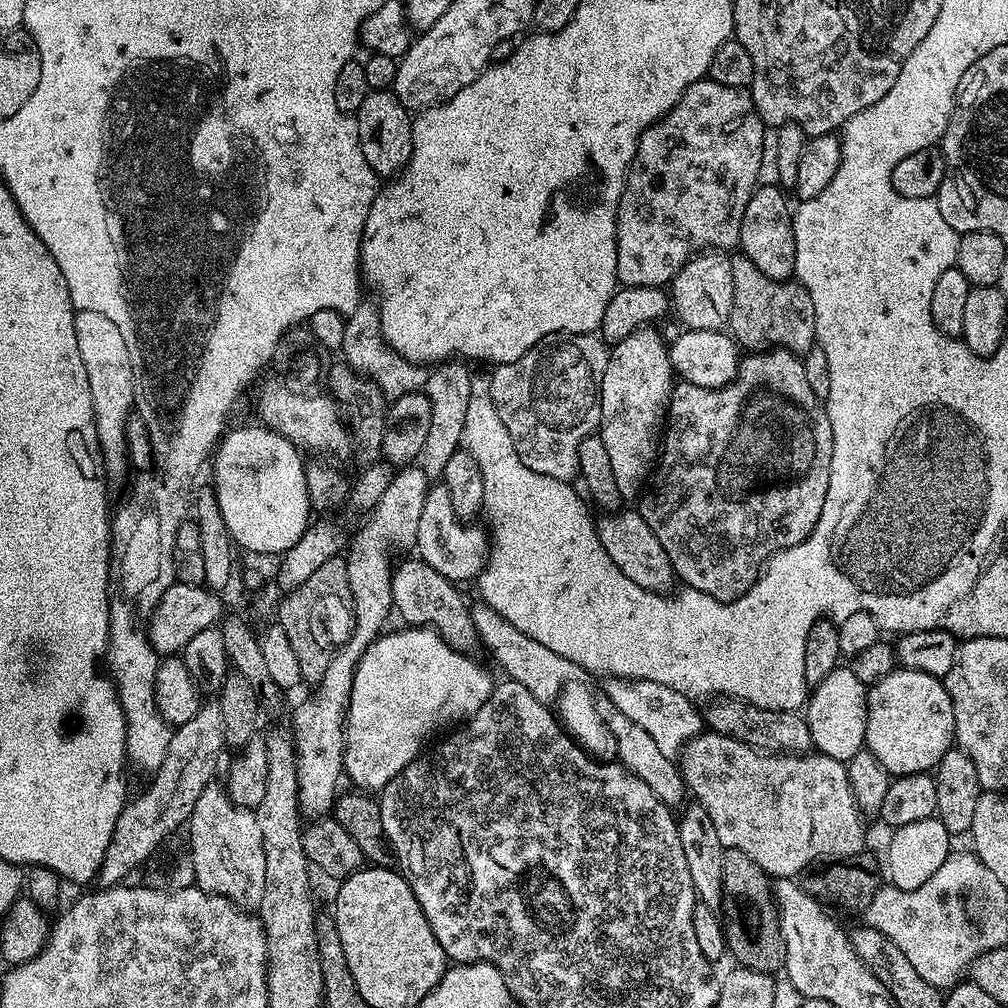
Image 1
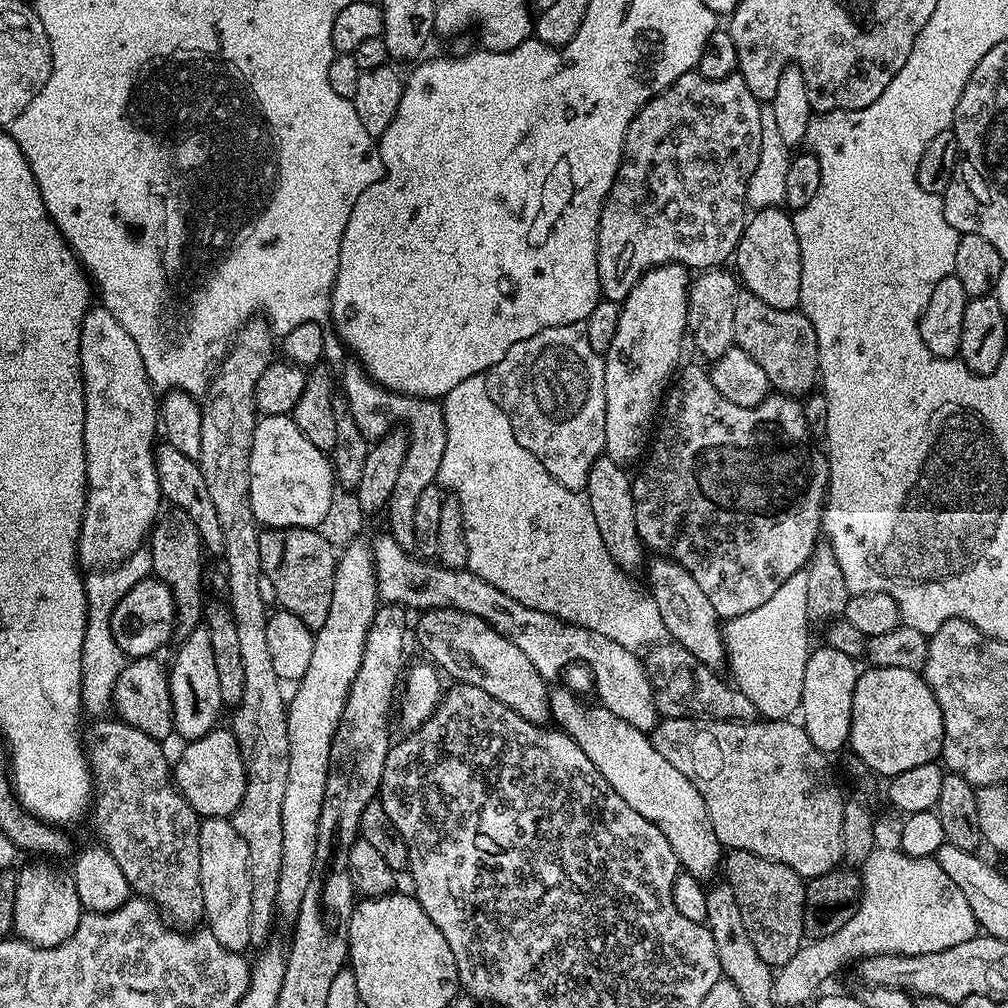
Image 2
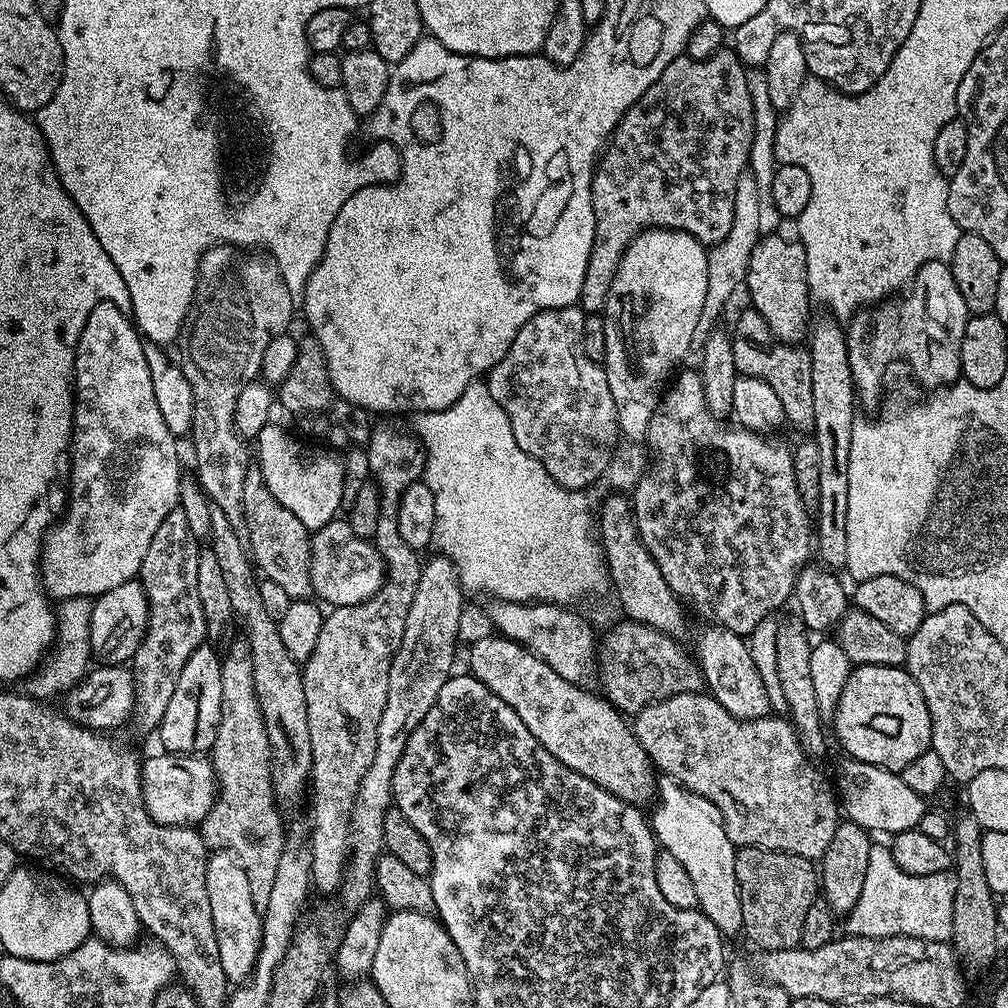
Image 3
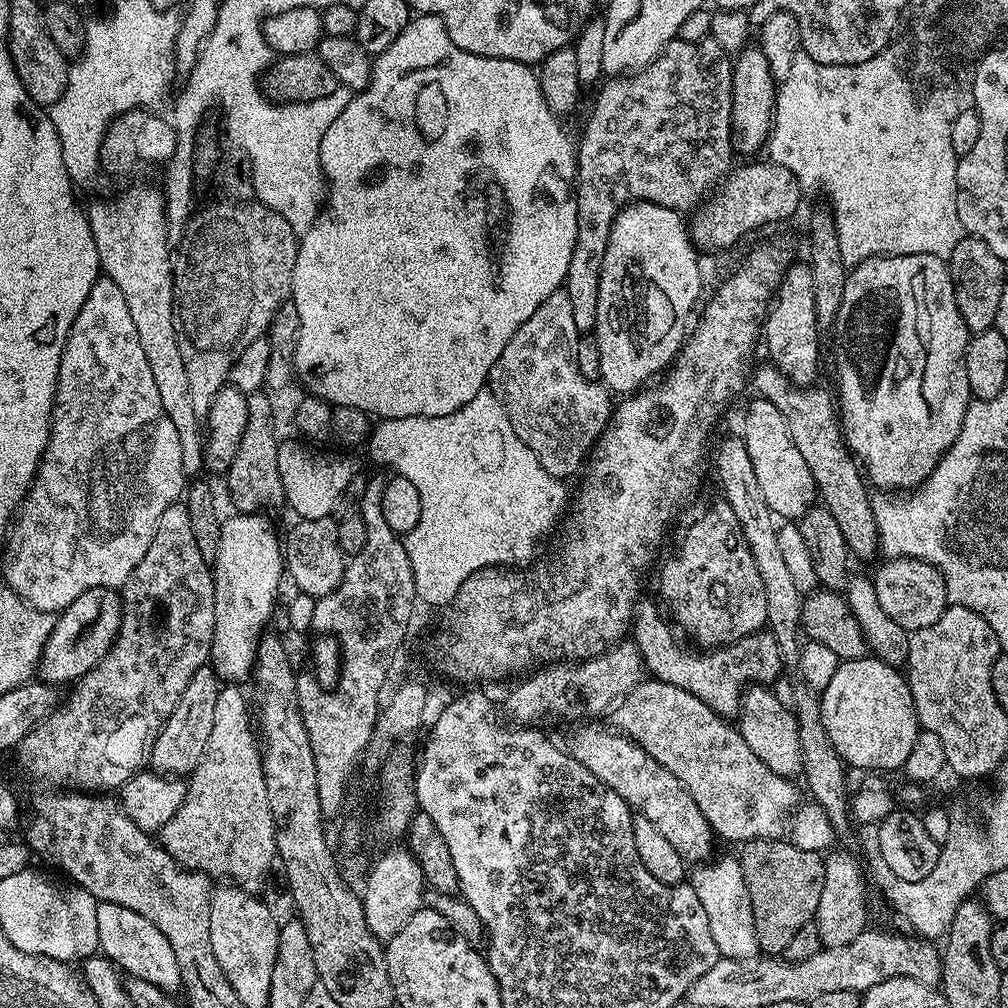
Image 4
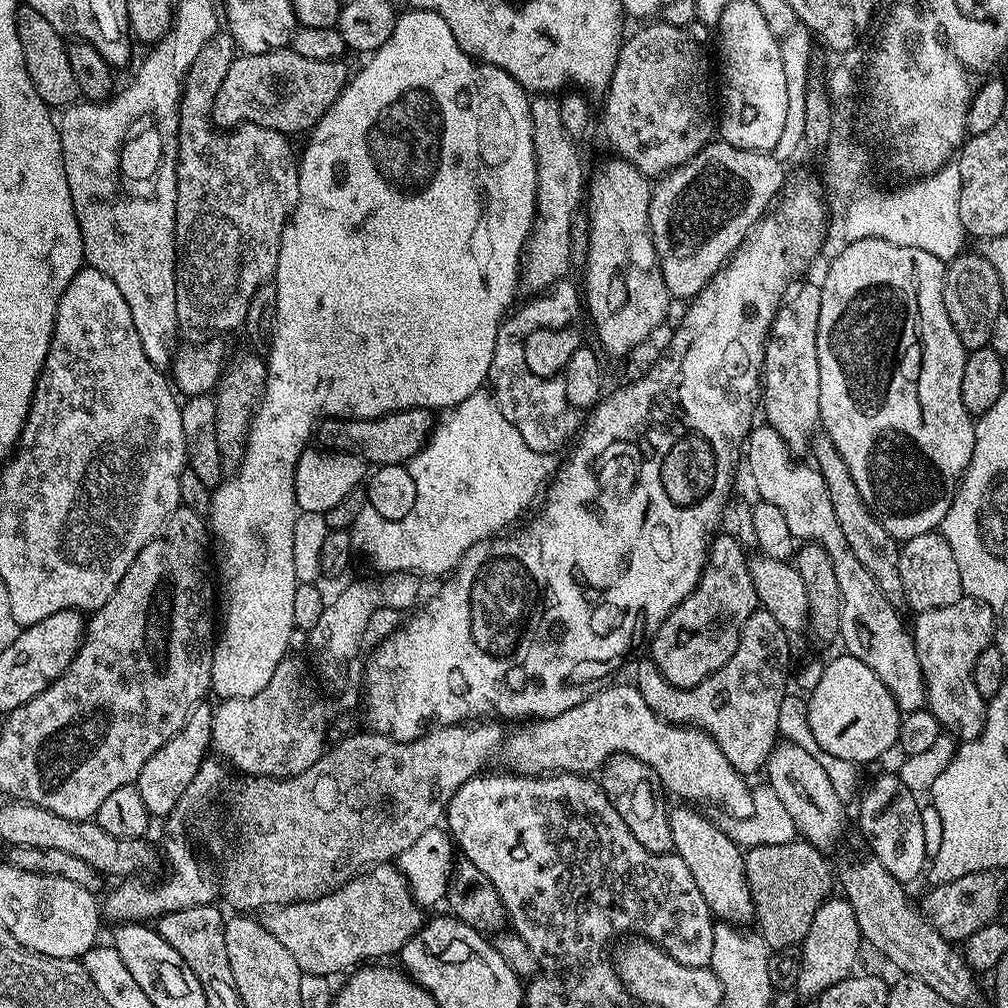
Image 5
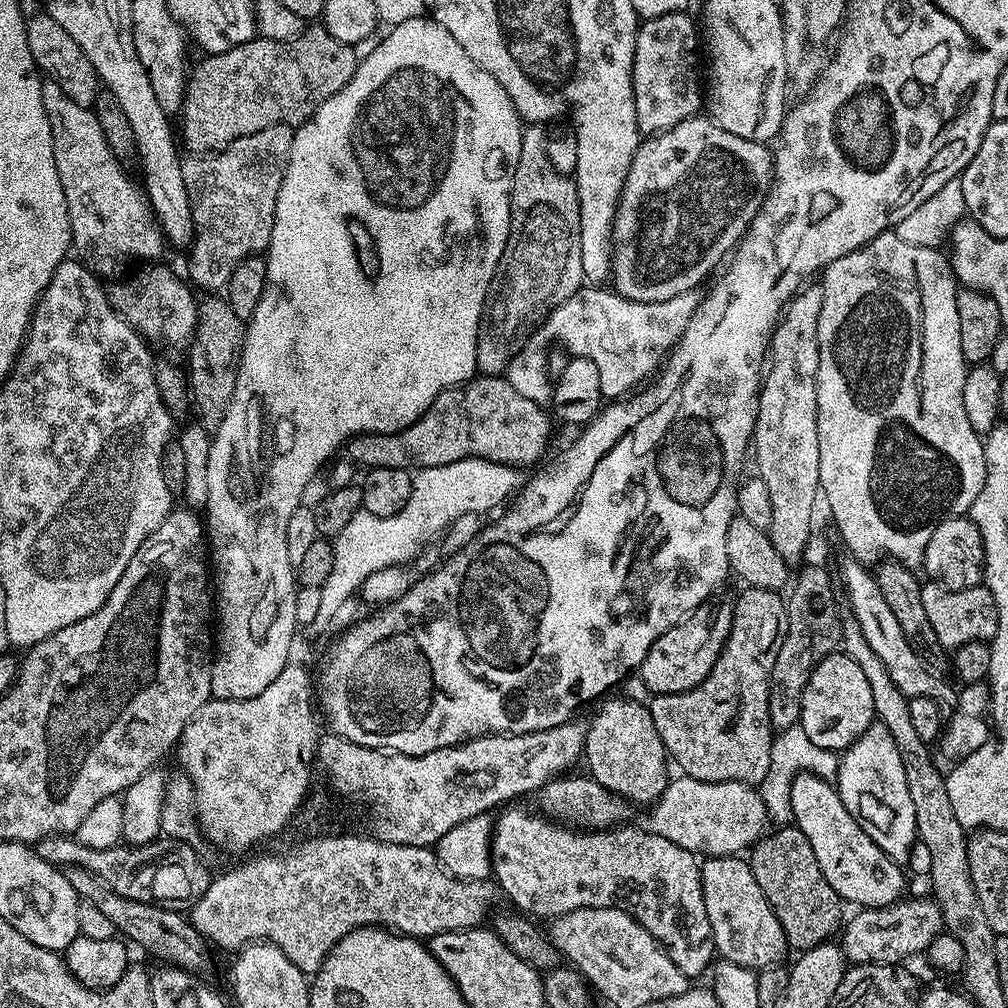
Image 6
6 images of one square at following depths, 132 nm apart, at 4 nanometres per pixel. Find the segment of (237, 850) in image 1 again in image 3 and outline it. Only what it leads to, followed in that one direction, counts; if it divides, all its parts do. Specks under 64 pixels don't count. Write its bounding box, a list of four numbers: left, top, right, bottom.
[206,850,262,986]

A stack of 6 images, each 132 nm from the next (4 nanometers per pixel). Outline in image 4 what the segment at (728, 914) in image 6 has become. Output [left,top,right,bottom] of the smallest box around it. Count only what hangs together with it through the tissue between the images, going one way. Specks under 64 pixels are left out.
[572,722,714,861]

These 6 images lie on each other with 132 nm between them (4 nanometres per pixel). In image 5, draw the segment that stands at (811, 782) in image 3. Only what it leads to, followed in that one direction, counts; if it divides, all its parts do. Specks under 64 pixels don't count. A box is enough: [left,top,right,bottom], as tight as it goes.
[498,682,752,818]

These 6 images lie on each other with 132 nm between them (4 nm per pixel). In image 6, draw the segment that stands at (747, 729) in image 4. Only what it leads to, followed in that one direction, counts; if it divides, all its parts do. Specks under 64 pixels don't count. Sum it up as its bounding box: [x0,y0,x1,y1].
[790,772,905,909]

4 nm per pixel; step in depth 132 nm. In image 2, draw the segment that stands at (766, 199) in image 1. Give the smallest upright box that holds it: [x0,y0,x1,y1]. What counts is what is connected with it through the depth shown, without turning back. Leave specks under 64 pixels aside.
[734,207,802,310]

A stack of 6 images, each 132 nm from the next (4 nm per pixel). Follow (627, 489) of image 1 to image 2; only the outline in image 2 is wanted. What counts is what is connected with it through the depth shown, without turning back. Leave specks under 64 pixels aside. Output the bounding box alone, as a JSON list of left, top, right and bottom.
[604,264,690,466]

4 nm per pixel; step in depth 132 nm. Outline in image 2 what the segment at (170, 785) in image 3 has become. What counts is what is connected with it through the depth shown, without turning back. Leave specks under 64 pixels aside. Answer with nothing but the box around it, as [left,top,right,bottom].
[174,726,248,818]

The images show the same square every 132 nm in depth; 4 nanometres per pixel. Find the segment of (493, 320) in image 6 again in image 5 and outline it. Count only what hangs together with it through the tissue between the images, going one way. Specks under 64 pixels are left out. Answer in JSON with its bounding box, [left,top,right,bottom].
[518,94,586,294]

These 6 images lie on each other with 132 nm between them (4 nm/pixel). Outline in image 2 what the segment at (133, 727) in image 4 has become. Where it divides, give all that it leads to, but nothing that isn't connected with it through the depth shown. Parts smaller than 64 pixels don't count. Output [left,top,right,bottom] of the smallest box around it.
[150,510,204,633]

